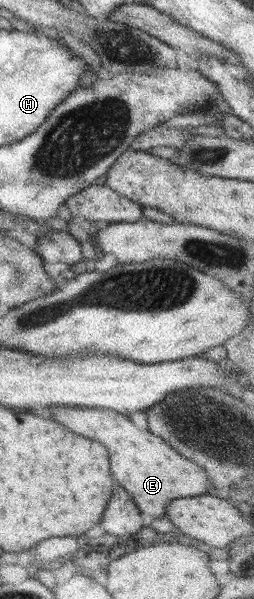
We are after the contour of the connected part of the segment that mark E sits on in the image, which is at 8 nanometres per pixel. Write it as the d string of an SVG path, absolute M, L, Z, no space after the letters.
M64 405L49 407L48 415L73 435L99 441L107 449L111 475L116 485L121 486L131 496L137 509L145 515L163 517L166 505L172 499L206 493L208 477L203 469L177 455L177 451L173 451L149 431L139 431L125 415L105 409Z

